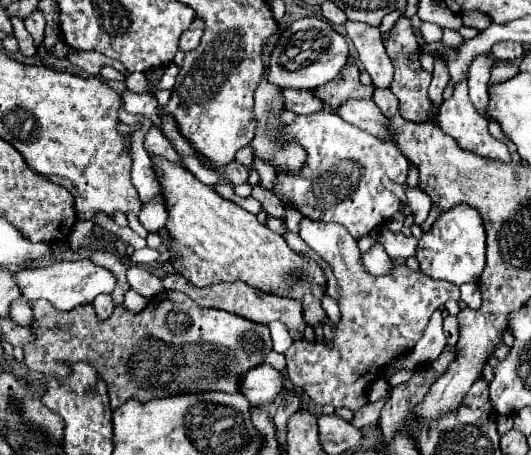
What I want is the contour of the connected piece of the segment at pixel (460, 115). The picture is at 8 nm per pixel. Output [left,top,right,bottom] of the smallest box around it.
[439,79,511,163]

